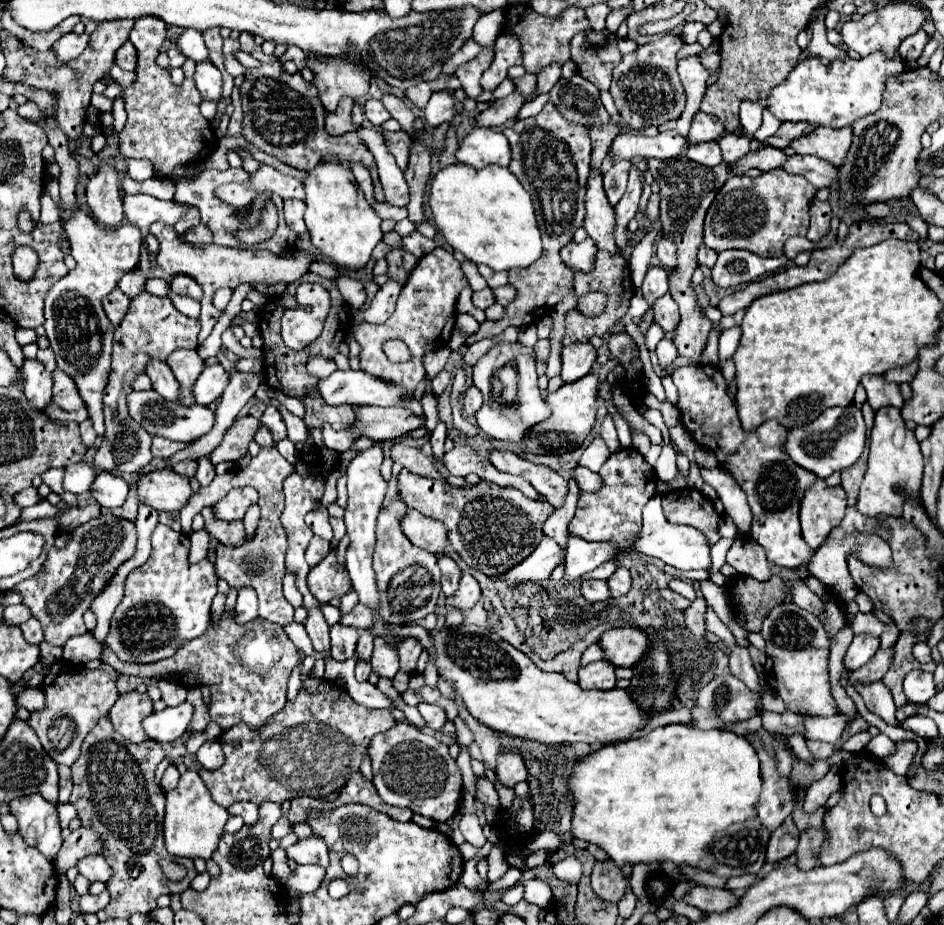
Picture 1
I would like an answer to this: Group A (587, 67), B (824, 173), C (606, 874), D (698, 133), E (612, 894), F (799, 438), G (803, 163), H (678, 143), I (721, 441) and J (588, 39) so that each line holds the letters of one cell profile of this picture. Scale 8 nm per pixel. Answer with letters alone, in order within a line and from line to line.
A J
B G
C E
D
F
H
I

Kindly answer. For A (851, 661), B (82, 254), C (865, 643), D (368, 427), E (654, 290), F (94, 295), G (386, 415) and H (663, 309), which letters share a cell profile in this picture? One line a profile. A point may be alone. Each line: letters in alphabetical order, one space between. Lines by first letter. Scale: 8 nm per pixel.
A C
B F
D G
E
H

